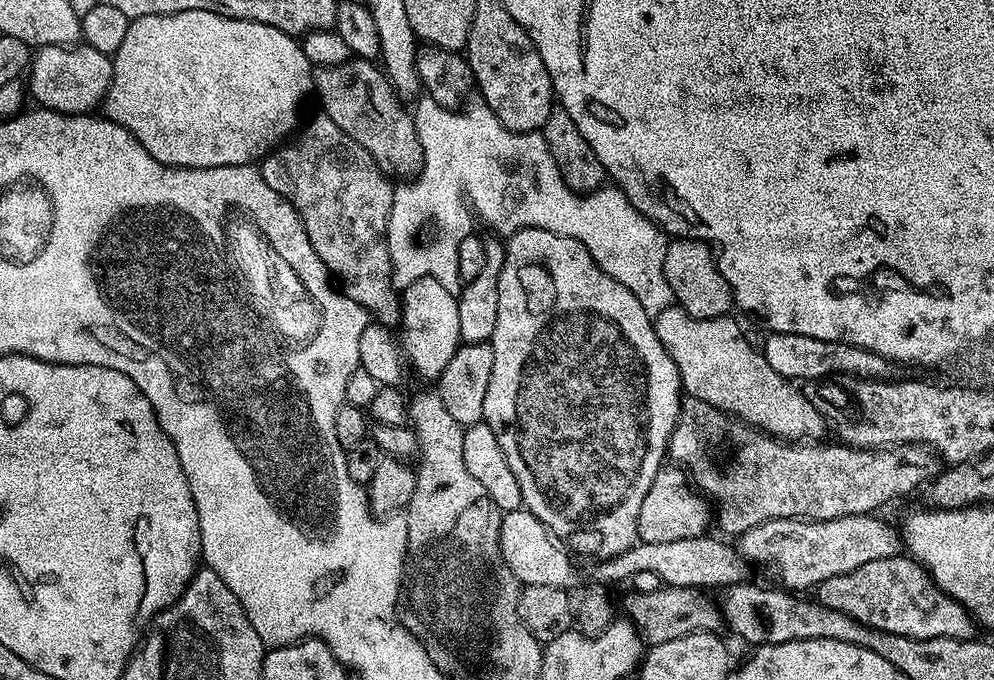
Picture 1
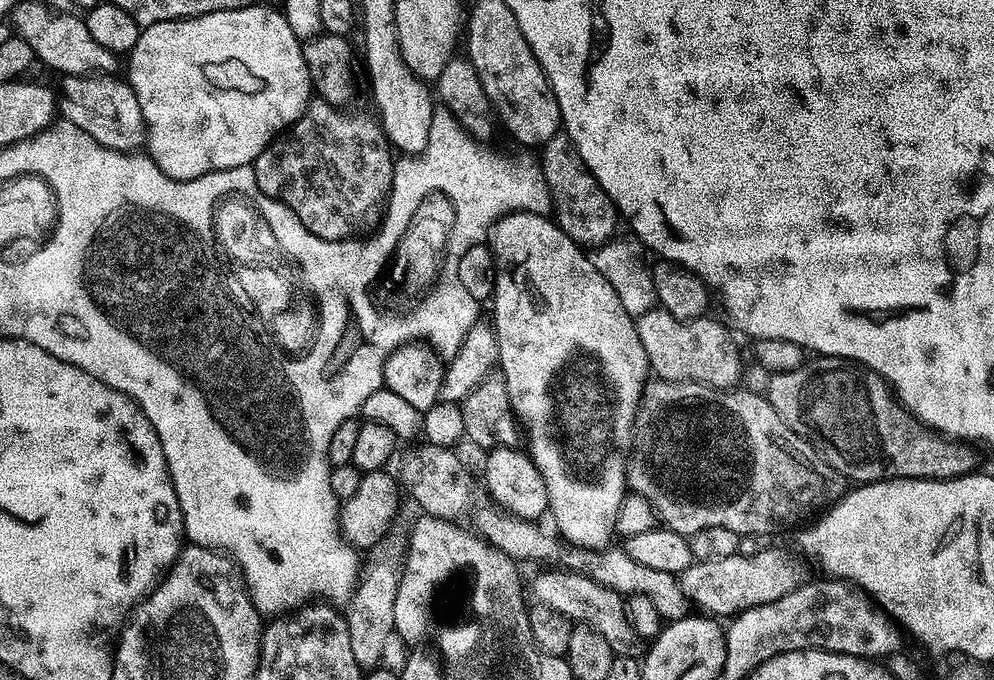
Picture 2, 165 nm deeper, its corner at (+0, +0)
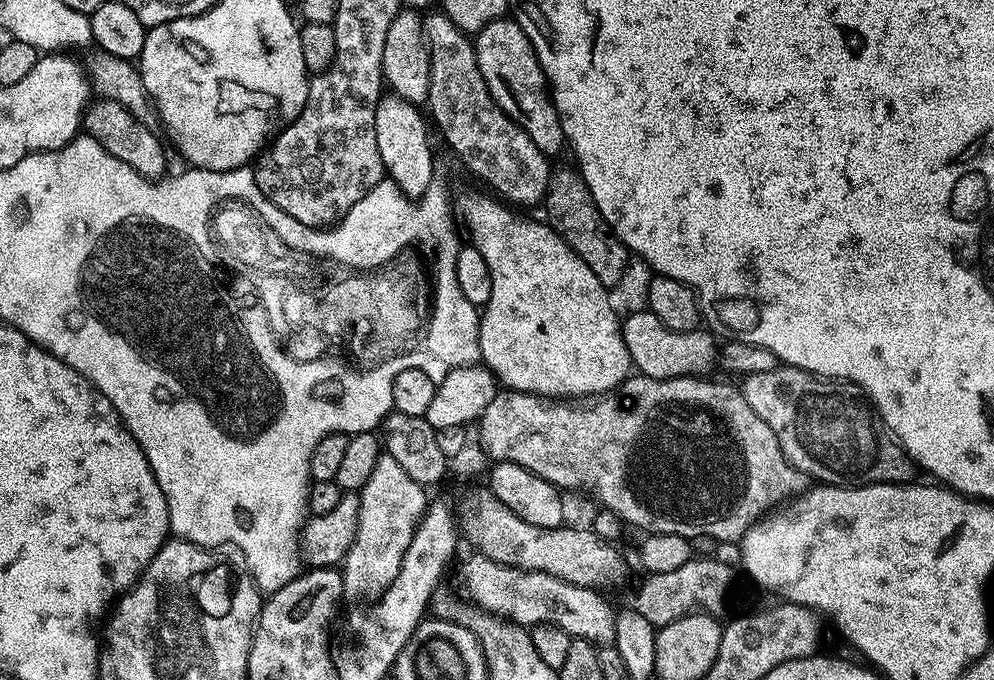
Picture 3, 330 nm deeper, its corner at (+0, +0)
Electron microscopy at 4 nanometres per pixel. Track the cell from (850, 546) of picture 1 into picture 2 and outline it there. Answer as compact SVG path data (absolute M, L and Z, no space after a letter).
M764 548L761 552L750 553L749 556L697 559L679 577L689 601L693 605L698 604L702 607L699 609L716 618L731 618L747 608L774 602L798 590L805 580L803 562L780 548Z

